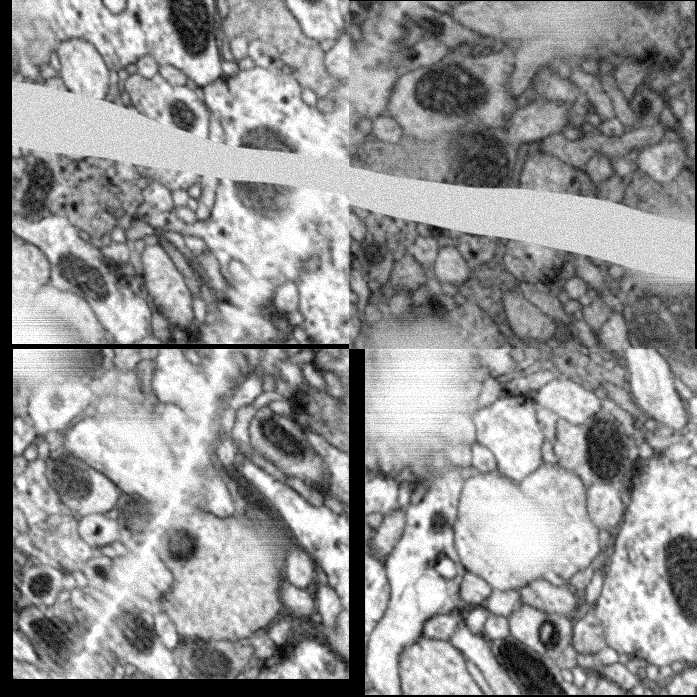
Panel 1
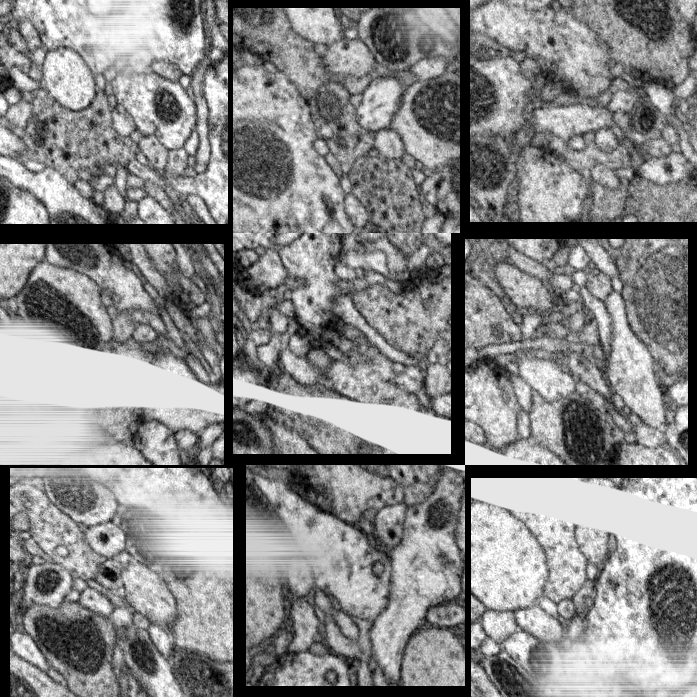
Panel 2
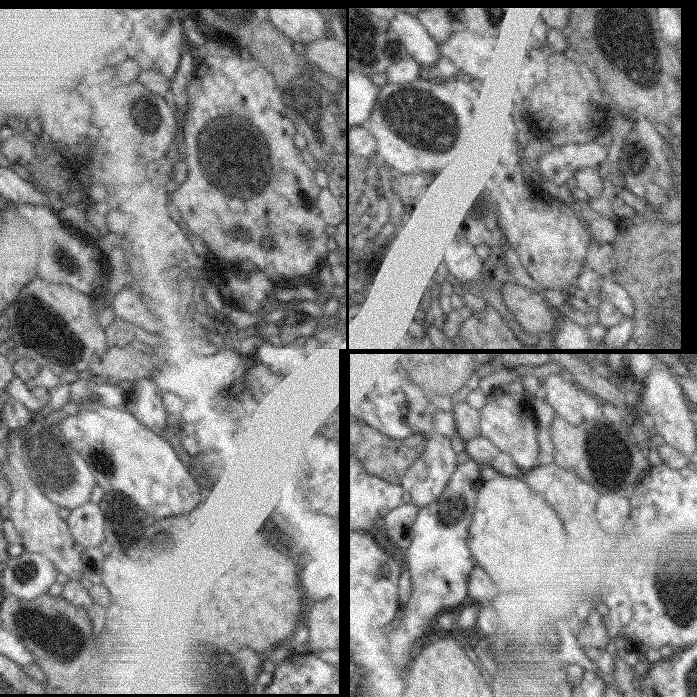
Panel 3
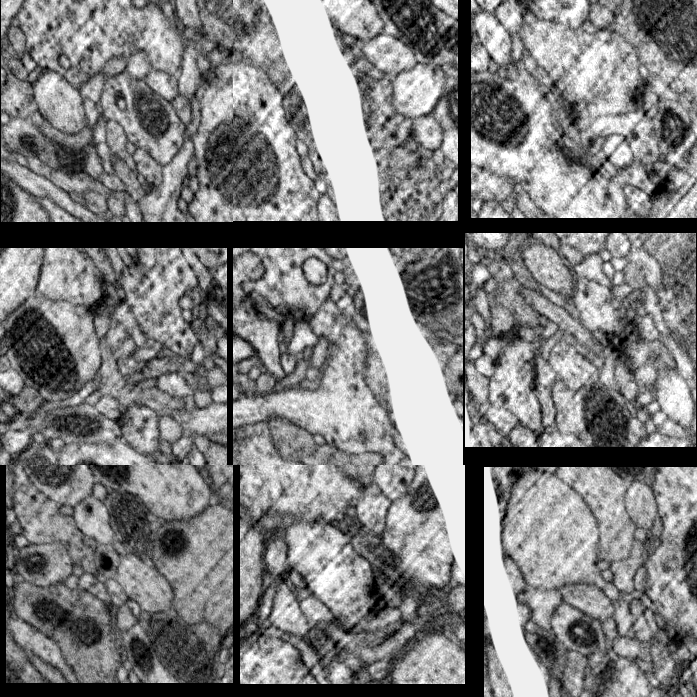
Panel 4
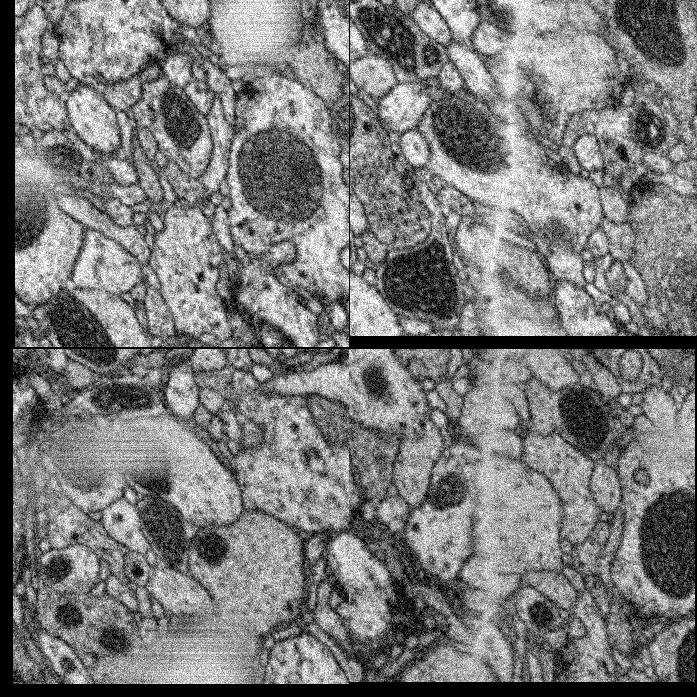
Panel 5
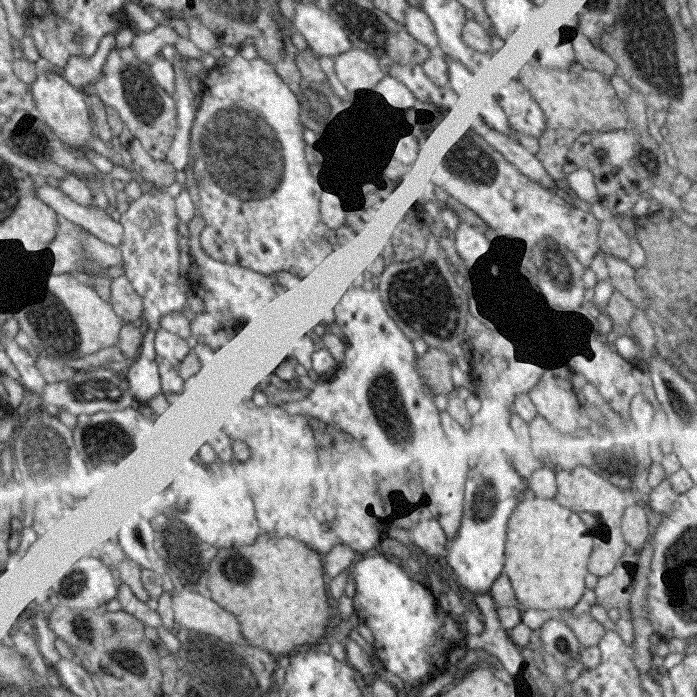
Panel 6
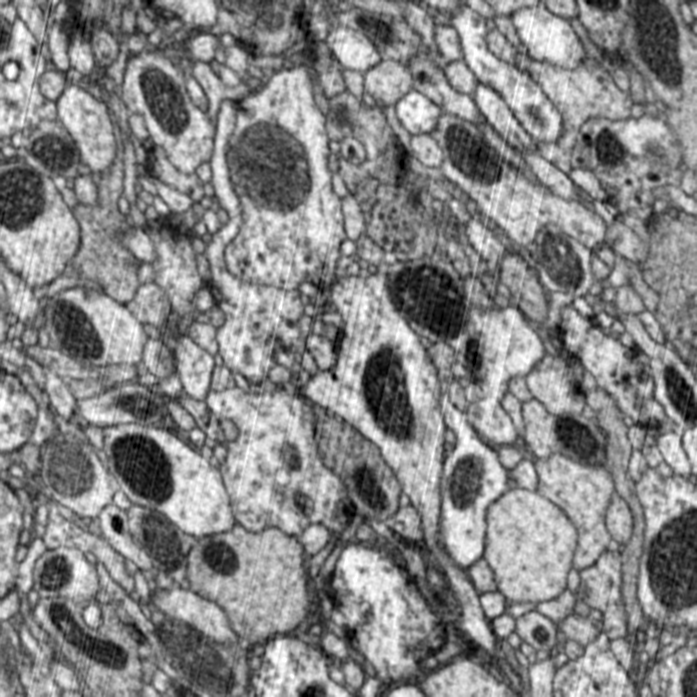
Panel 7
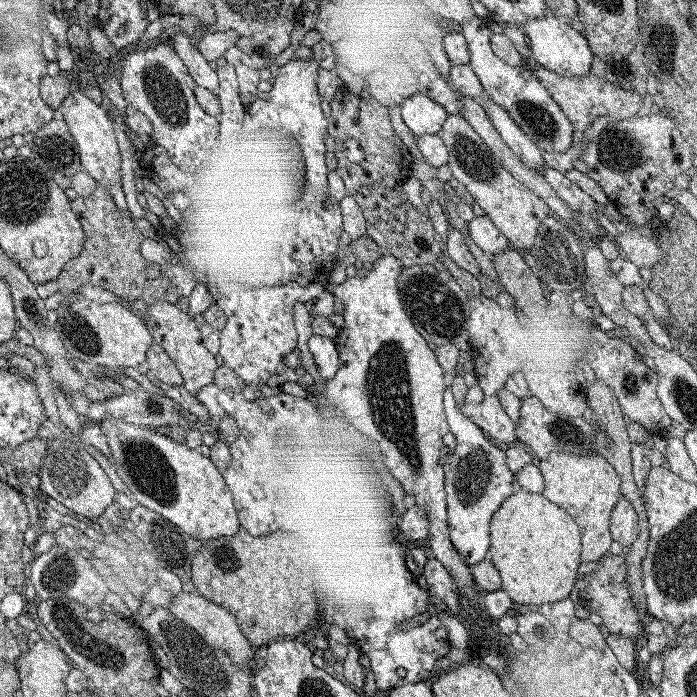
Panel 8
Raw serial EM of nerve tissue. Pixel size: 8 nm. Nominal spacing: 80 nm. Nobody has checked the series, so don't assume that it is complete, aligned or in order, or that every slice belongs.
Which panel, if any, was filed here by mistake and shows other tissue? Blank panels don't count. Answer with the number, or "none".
none

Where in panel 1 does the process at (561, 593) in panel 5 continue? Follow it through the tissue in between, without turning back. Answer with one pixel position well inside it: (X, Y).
(541, 595)

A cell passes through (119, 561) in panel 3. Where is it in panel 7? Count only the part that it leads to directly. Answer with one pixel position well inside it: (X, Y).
(183, 603)

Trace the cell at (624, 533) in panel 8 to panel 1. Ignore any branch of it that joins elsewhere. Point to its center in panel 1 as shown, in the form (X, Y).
(604, 503)

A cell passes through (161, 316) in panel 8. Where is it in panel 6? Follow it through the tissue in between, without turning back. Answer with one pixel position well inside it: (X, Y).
(171, 350)

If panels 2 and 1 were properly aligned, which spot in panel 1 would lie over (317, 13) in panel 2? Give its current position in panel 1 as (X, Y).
(328, 13)

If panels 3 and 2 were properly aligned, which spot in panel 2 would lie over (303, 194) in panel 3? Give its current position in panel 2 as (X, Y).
(328, 200)

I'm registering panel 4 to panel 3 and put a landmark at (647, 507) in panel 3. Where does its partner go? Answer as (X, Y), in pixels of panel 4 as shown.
(668, 495)

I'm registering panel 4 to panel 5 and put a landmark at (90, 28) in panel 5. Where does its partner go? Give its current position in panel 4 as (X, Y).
(59, 16)

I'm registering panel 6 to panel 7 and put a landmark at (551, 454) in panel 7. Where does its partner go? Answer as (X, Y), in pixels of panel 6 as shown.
(575, 465)

